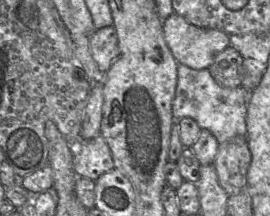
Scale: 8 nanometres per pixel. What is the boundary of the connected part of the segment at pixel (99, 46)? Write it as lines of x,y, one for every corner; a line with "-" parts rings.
114,25
95,30
90,35
89,44
99,70
106,74
119,56
118,37

